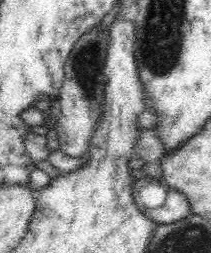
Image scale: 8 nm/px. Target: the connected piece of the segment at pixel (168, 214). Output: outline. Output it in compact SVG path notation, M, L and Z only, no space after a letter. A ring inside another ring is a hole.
M163 177L158 181L167 189L167 201L161 207L157 207L157 209L149 209L149 207L138 208L155 221L155 223L159 224L173 224L191 215L192 209L188 197L185 197L183 193L167 185Z

